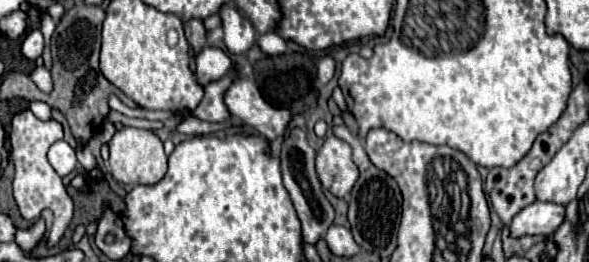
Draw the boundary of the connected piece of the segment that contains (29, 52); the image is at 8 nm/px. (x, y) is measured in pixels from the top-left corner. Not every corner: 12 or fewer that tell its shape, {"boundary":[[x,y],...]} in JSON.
{"boundary":[[40,29],[26,35],[22,55],[36,61],[44,51]]}

